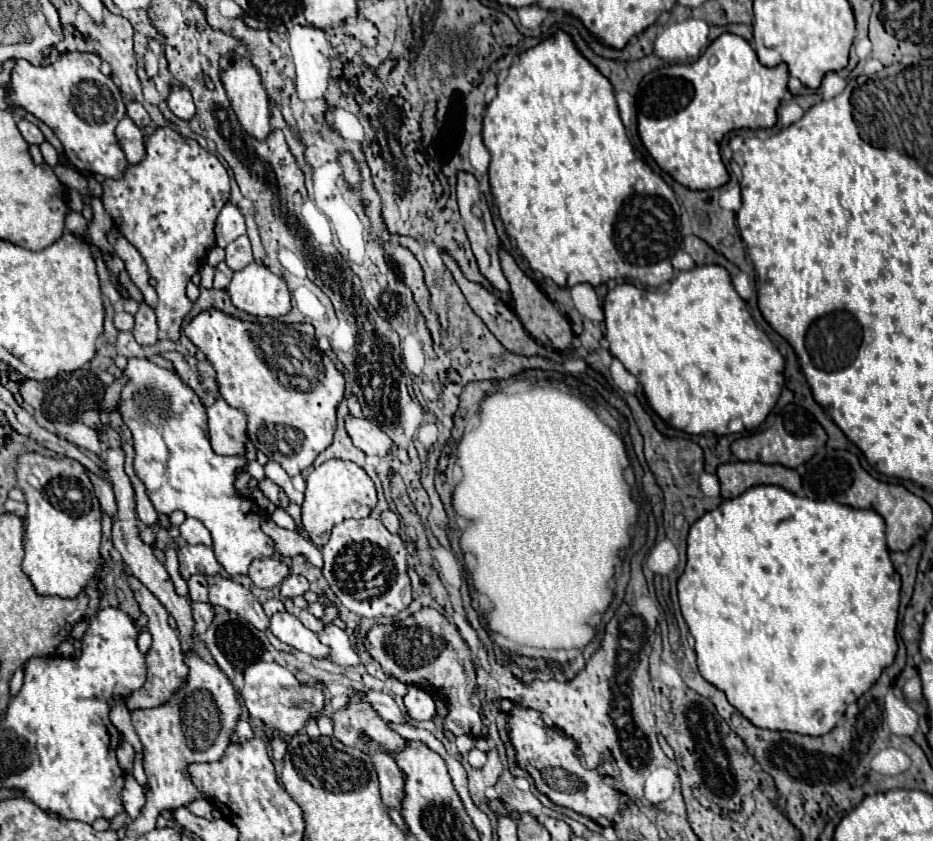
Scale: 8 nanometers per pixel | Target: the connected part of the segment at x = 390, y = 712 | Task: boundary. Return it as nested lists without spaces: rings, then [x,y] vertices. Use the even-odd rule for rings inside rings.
[[[366,691],[366,695],[362,699],[368,701],[382,719],[392,721],[392,723],[406,723],[406,715],[400,711],[400,707],[396,705],[396,701],[388,693]]]

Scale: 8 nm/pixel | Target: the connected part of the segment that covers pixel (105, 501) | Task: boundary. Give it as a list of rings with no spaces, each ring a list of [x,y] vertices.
[[[88,473],[88,475],[92,479],[92,483],[94,483],[94,491],[96,491],[96,497],[100,499],[100,505],[102,505],[104,513],[114,519],[118,507],[116,507],[116,499],[114,499],[114,491],[112,491],[110,483],[106,479],[98,477],[98,475],[92,475],[92,473]]]

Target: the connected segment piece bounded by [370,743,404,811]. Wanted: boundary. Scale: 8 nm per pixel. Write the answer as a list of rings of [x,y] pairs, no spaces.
[[[370,743],[370,757],[372,763],[378,771],[378,779],[380,779],[380,795],[382,801],[388,809],[398,809],[400,811],[400,803],[404,799],[404,775],[398,769],[396,761],[382,751],[376,743]]]

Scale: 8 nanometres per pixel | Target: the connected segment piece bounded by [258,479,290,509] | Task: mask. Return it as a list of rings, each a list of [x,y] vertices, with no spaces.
[[[264,479],[264,481],[260,481],[258,483],[258,489],[276,505],[276,507],[288,507],[290,505],[290,499],[288,499],[288,495],[282,491],[282,487],[278,487],[276,483],[272,483],[270,479]]]

